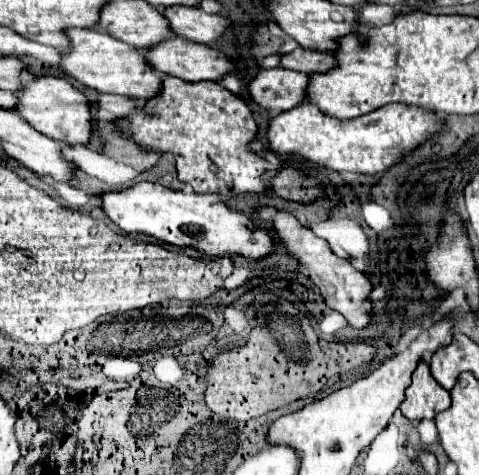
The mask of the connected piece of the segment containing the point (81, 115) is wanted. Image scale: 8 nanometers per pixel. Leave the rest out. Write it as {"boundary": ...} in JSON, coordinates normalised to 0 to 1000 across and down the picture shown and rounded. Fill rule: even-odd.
{"boundary":[[[86,160],[73,164],[69,173],[52,177],[48,189],[35,198],[40,206],[40,223],[35,223],[35,240],[48,244],[56,257],[65,257],[65,265],[73,274],[81,274],[86,282],[136,299],[136,303],[186,303],[190,299],[190,282],[194,282],[194,244],[190,244],[190,219],[186,206],[161,185],[152,181],[140,164],[123,164],[123,160]]]}

